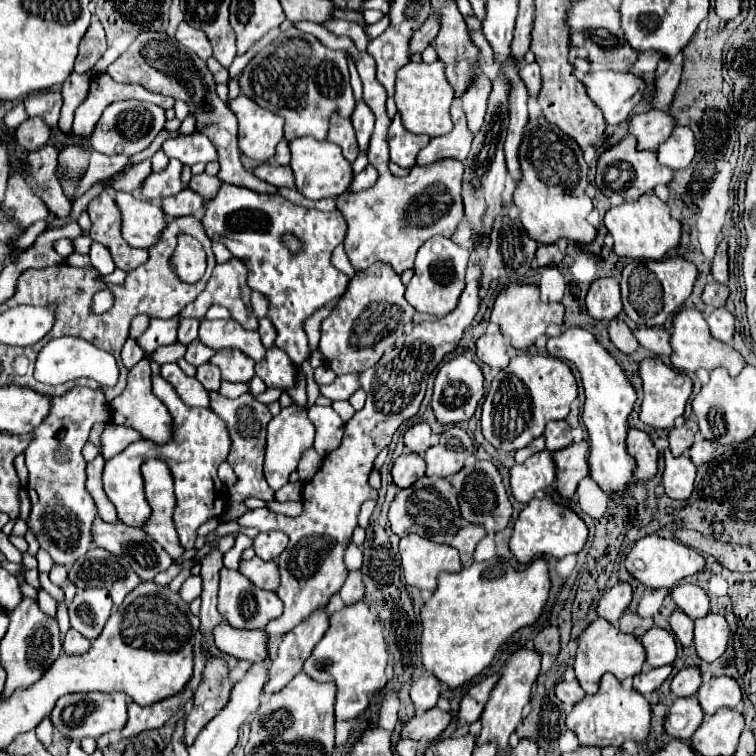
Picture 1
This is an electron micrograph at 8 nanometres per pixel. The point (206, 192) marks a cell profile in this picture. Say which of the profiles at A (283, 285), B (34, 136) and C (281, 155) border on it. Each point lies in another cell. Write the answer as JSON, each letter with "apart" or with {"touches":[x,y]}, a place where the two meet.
{"A":{"touches":[214,197]},"B":"apart","C":"apart"}

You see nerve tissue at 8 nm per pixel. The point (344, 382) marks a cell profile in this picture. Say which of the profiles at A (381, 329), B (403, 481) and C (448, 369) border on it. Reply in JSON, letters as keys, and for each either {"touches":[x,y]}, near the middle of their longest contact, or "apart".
{"A":{"touches":[348,373]},"B":"apart","C":"apart"}

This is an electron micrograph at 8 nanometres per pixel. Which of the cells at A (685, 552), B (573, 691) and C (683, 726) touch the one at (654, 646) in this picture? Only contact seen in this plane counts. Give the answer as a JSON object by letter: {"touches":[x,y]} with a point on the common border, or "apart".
{"A":"apart","B":"apart","C":"apart"}

